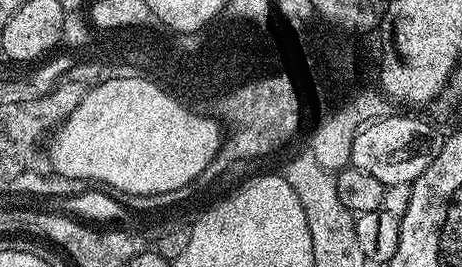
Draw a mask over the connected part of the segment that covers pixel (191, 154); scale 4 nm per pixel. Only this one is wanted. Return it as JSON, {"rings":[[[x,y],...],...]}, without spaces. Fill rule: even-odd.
{"rings":[[[116,79],[106,80],[105,83],[98,83],[91,87],[85,93],[84,99],[70,112],[70,116],[61,121],[51,135],[52,143],[48,146],[48,154],[52,157],[51,168],[57,175],[66,178],[75,178],[83,183],[98,182],[98,184],[110,185],[111,188],[118,188],[128,193],[136,194],[160,194],[172,193],[175,190],[182,189],[184,186],[192,186],[206,171],[207,166],[215,160],[215,156],[221,150],[222,132],[220,126],[216,123],[215,117],[200,113],[191,106],[185,104],[179,97],[173,97],[163,90],[158,83],[150,79]]]}

